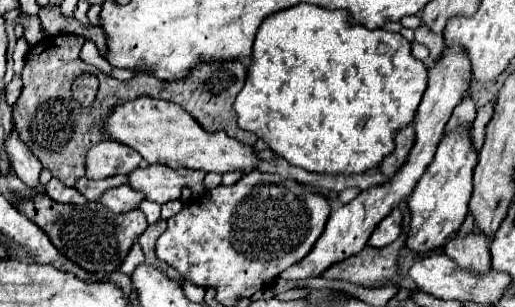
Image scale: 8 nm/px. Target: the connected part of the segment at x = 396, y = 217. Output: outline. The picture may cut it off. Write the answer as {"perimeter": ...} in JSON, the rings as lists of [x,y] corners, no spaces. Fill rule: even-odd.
{"perimeter":[[[392,209],[374,229],[372,237],[368,239],[370,247],[386,247],[400,235],[402,225],[402,213],[398,209]]]}

